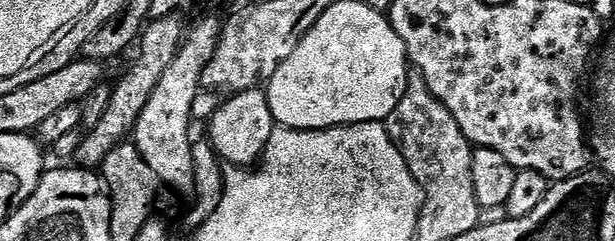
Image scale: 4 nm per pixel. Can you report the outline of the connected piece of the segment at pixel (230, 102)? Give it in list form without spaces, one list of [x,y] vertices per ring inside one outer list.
[[[264,88],[248,89],[242,93],[226,96],[213,112],[213,118],[207,122],[207,140],[213,146],[214,153],[226,166],[253,167],[265,154],[267,143],[271,139],[275,122],[271,115],[271,103]]]

